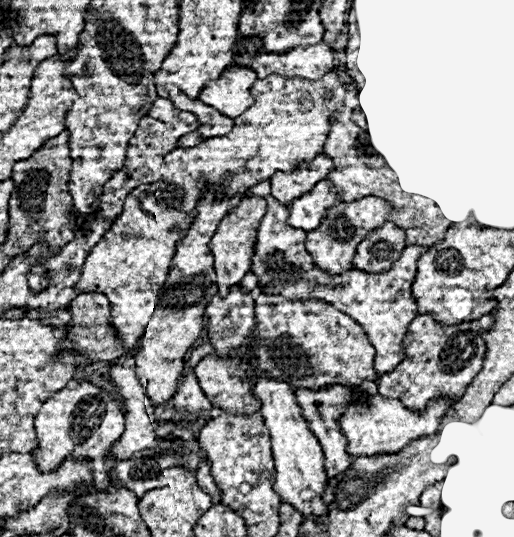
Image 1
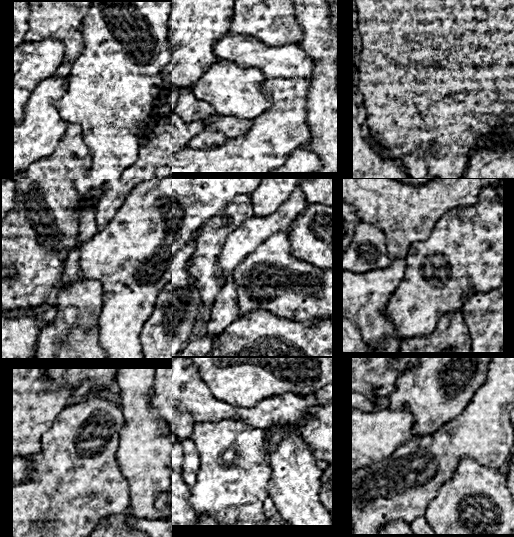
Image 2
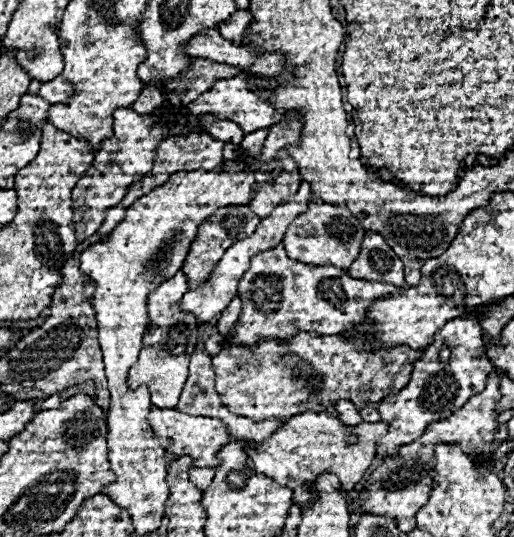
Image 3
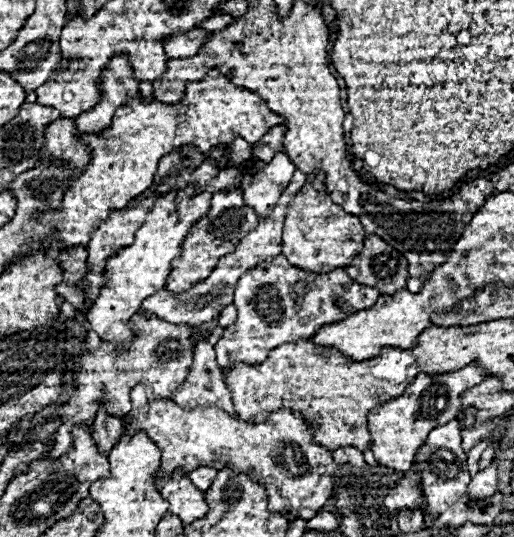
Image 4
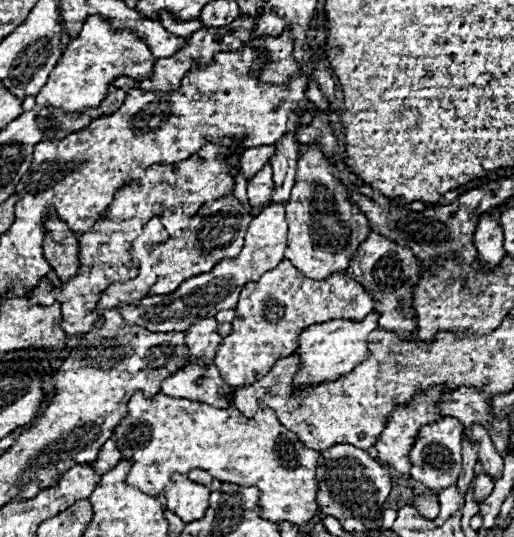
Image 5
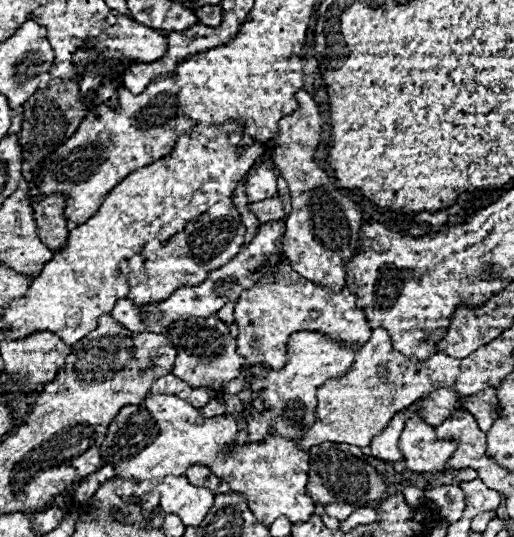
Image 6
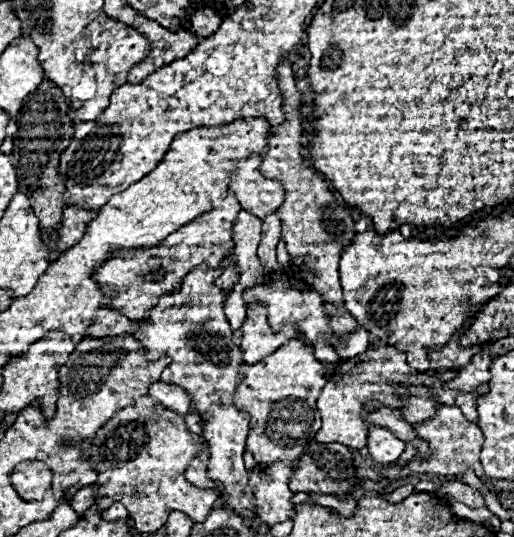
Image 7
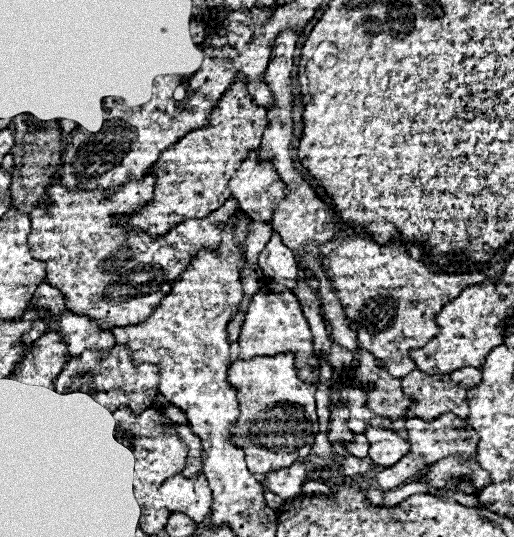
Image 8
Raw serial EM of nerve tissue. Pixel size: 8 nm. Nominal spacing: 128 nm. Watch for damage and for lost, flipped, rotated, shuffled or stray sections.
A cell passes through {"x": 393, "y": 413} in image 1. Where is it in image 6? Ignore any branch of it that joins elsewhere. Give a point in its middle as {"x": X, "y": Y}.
{"x": 150, "y": 442}

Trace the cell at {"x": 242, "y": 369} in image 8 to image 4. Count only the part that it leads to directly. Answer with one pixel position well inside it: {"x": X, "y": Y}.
{"x": 512, "y": 234}

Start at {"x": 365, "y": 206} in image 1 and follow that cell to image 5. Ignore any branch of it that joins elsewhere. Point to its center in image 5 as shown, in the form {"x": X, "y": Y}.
{"x": 324, "y": 230}

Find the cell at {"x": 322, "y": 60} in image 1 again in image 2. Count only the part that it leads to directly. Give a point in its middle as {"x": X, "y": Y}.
{"x": 291, "y": 62}

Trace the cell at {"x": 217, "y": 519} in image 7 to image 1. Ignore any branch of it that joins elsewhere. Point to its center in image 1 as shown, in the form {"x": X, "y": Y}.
{"x": 241, "y": 452}

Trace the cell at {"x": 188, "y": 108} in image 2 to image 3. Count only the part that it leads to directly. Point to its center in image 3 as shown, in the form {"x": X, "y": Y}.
{"x": 228, "y": 132}

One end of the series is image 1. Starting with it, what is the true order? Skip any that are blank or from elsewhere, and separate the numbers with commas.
1, 2, 3, 4, 5, 6, 7, 8

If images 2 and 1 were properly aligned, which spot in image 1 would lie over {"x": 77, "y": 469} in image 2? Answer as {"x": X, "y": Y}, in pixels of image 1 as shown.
{"x": 64, "y": 467}

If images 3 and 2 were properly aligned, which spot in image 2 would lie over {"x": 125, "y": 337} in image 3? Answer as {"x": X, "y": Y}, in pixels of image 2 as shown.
{"x": 126, "y": 336}

